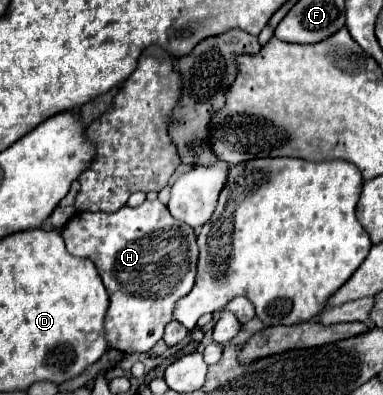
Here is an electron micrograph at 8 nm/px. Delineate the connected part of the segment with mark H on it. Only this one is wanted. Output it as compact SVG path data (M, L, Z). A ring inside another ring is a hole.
M144 202L138 208L122 206L118 212L80 212L76 214L62 230L62 238L72 256L90 258L98 268L102 282L110 296L110 308L106 312L106 338L112 348L122 350L124 354L132 352L148 352L154 344L164 336L164 326L172 320L176 302L184 298L192 286L196 276L198 262L198 246L196 234L184 222L170 218L168 208L160 202Z

